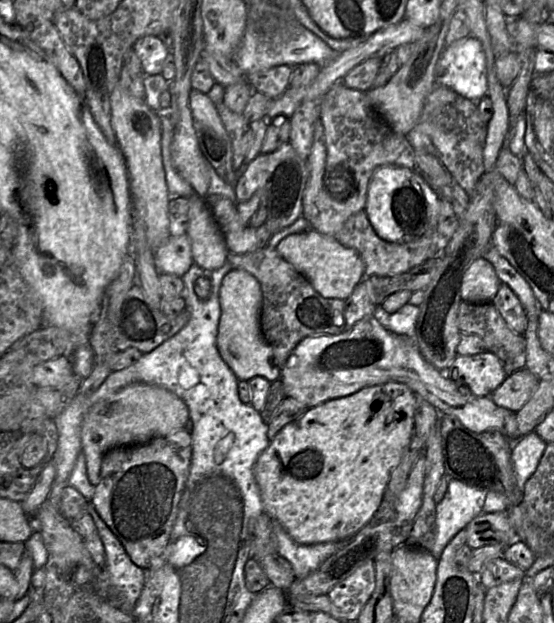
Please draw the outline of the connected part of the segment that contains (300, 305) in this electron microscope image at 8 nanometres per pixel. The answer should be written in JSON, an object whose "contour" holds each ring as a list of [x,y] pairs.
{"contour":[[[264,246],[247,254],[228,254],[233,269],[242,269],[259,281],[262,290],[260,324],[262,333],[272,347],[278,366],[282,369],[297,345],[305,338],[337,335],[346,329],[345,300],[325,298],[276,249]]]}

